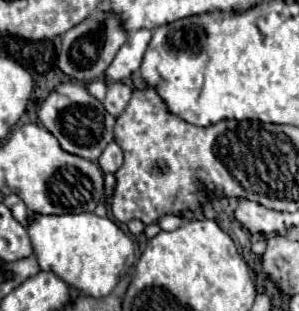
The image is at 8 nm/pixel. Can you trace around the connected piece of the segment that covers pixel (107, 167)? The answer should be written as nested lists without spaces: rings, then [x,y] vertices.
[[[111,142],[111,144],[107,144],[107,148],[103,150],[103,154],[99,156],[97,162],[103,172],[117,172],[119,166],[123,164],[123,152],[115,142]]]

